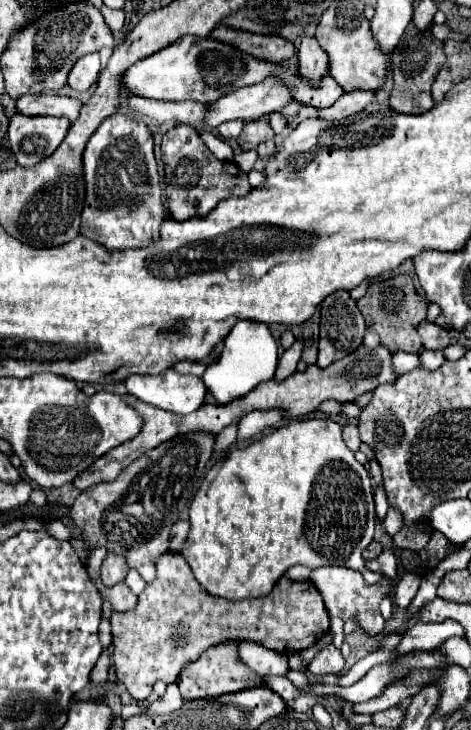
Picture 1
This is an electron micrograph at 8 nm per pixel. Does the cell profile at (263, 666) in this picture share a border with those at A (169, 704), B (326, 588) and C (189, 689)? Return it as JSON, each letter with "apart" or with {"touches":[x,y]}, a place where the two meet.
{"A":"apart","B":"apart","C":{"touches":[245,663]}}

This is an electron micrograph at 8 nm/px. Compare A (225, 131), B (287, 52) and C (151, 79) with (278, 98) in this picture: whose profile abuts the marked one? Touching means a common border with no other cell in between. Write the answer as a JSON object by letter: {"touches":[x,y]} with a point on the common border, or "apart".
{"A":{"touches":[231,120]},"B":"apart","C":{"touches":[255,84]}}

